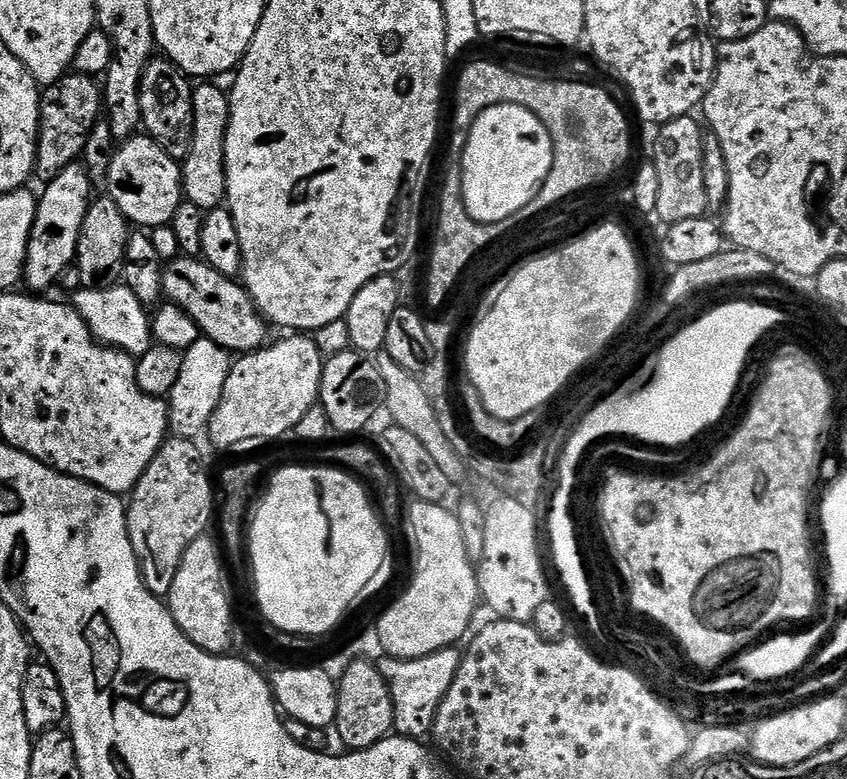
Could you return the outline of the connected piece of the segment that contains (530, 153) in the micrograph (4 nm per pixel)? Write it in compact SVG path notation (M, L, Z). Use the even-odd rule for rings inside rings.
M495 104L478 114L464 147L462 163L464 173L458 177L458 183L464 191L464 201L470 218L483 224L502 222L502 218L518 214L518 210L522 210L522 206L532 201L543 186L552 165L552 139L546 126L542 126L540 119L530 110L526 110L523 104Z

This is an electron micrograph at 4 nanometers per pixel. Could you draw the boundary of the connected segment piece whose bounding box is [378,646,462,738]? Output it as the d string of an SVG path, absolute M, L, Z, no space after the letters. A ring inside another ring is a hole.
M453 646L413 660L384 658L384 661L379 661L378 667L382 678L386 678L390 686L390 694L394 702L395 731L399 735L424 738L431 733L440 703L446 698L446 692L450 690L458 674L461 655L461 649Z

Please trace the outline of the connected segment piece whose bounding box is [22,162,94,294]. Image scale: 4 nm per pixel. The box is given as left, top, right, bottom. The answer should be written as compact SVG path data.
M83 163L66 166L58 178L47 181L48 188L39 197L37 216L29 236L28 253L25 256L23 283L29 284L31 291L44 294L52 283L54 285L68 268L76 263L78 234L82 234L82 222L88 213L88 205L94 199L94 185Z

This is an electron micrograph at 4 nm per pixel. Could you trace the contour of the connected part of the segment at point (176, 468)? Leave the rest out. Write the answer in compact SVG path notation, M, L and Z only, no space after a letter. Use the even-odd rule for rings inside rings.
M169 438L164 441L158 454L146 466L146 474L138 478L136 487L127 501L128 533L134 546L134 554L140 563L140 573L146 586L156 596L167 598L174 586L174 578L178 574L178 566L182 566L182 558L193 542L209 531L208 523L214 520L214 476L208 473L208 464L204 461L204 452L196 440Z

